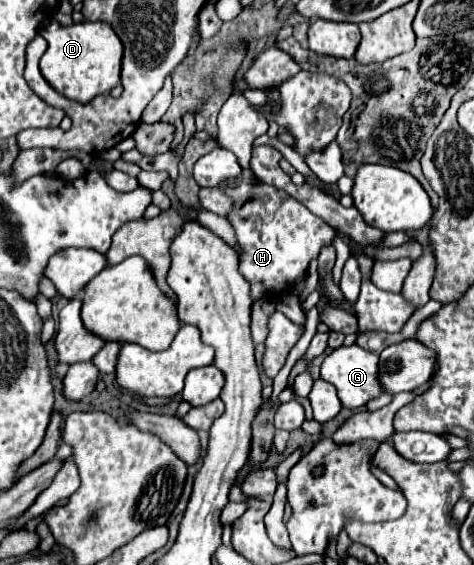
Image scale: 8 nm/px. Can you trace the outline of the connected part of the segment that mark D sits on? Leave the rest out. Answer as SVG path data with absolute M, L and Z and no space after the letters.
M47 18L41 26L41 36L49 44L41 58L41 74L59 94L85 104L99 94L111 92L119 84L123 44L107 22L79 22L61 26L55 18Z

